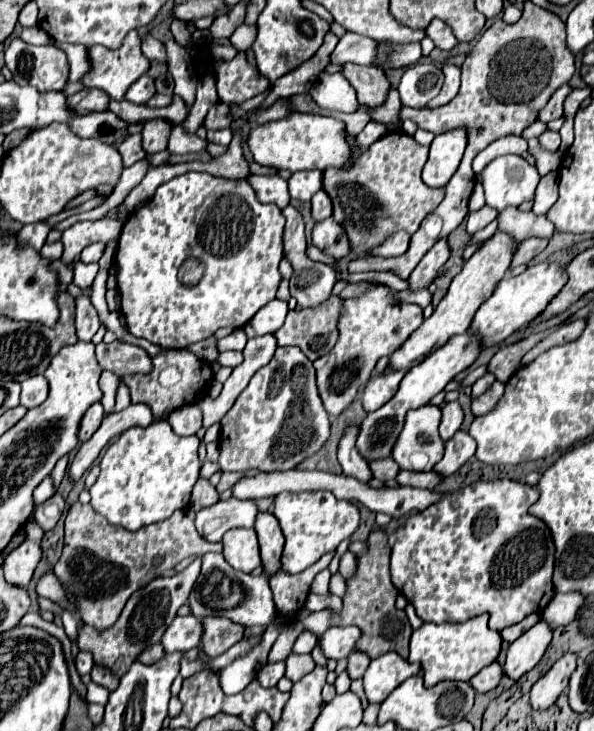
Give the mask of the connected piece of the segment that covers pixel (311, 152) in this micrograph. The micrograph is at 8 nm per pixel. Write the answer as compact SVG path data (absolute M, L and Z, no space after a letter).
M294 113L278 121L256 125L250 131L248 145L256 163L276 169L290 169L292 173L304 169L342 167L352 157L352 149L346 139L346 125L326 115Z

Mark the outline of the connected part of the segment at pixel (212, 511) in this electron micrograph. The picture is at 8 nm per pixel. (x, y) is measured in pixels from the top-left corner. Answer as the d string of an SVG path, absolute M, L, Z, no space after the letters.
M230 497L198 511L196 529L208 541L222 541L224 533L234 527L254 527L258 513L258 505L252 499Z

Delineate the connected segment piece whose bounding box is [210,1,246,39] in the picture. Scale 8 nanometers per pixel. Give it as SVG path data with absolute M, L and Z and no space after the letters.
M240 1L226 17L216 17L210 31L214 37L230 37L234 33L234 29L238 25L244 23L244 9L246 9L246 1Z

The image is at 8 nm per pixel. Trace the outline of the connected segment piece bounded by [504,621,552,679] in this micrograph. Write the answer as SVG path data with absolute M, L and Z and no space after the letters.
M540 621L534 627L530 627L510 645L504 673L512 679L520 679L544 657L550 641L552 641L552 629L546 621Z

